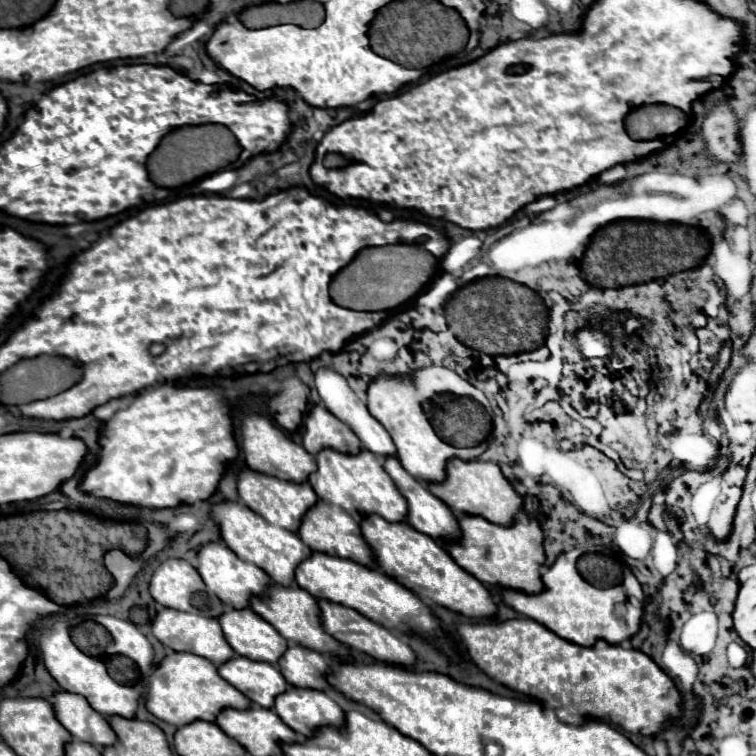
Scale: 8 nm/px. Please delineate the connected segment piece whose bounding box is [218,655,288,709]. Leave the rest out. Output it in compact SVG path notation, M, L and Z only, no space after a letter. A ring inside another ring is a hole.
M232 657L218 665L218 675L244 693L252 703L260 707L272 707L274 697L288 689L288 683L280 675L276 665L264 661L252 661L248 657Z

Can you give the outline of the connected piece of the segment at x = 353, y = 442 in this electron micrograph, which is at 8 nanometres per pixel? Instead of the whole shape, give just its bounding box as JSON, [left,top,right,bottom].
[304,405,360,455]

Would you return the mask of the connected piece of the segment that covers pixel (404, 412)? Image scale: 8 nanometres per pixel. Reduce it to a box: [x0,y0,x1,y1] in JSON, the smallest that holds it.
[366,375,486,483]

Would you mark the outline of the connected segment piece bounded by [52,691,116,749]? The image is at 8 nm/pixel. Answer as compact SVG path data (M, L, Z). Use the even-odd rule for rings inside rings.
M56 691L52 697L52 709L60 725L76 739L84 739L94 747L108 747L116 741L106 717L96 713L82 695Z

